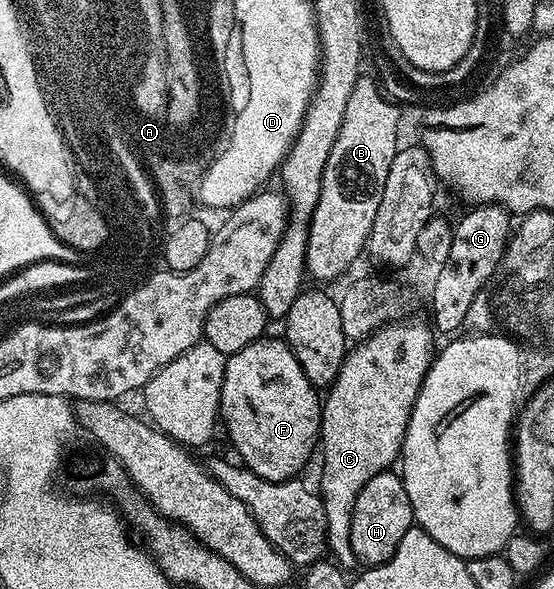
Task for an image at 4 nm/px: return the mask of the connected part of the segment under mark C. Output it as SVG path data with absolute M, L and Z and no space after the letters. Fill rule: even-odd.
M404 318L396 320L392 323L386 324L384 328L378 328L366 340L360 340L348 351L347 357L343 360L341 370L337 374L334 384L331 385L329 391L326 393L325 399L321 404L321 411L323 414L323 426L321 429L321 456L323 452L323 473L319 476L319 488L317 495L323 501L323 509L325 510L325 522L327 523L327 552L333 557L336 564L344 570L351 570L351 567L356 567L357 561L353 554L353 546L351 545L351 523L353 522L353 506L357 494L361 494L361 490L365 486L365 482L369 482L369 478L373 478L377 474L388 471L392 467L391 464L400 459L403 451L403 439L405 438L405 430L407 423L411 417L411 411L415 405L417 394L423 385L425 374L431 368L431 361L433 359L433 348L431 352L431 336L433 337L433 328L426 319L411 320L412 318Z

